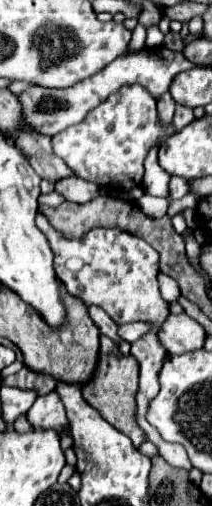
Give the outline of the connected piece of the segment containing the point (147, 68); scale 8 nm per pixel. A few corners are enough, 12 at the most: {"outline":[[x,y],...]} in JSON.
{"outline":[[165,47],[69,87],[19,93],[21,131],[57,135],[121,85],[161,97],[191,63]]}

